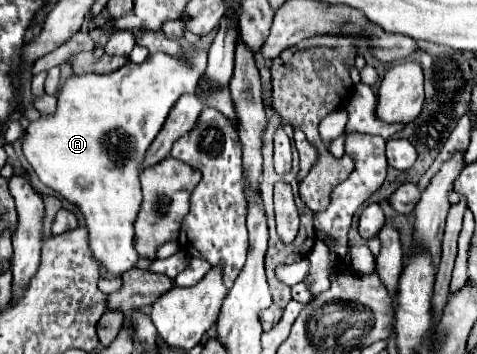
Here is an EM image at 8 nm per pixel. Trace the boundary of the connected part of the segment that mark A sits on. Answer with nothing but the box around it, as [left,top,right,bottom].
[24,49,208,277]

